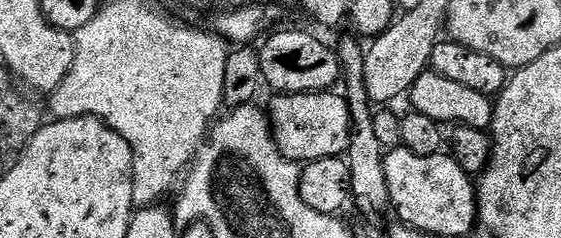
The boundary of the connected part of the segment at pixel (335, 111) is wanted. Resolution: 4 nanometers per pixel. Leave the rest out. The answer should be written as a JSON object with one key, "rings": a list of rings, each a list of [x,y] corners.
{"rings":[[[338,92],[278,94],[271,100],[268,117],[274,143],[291,162],[305,164],[347,153],[351,132],[349,105],[341,93],[334,93]]]}

